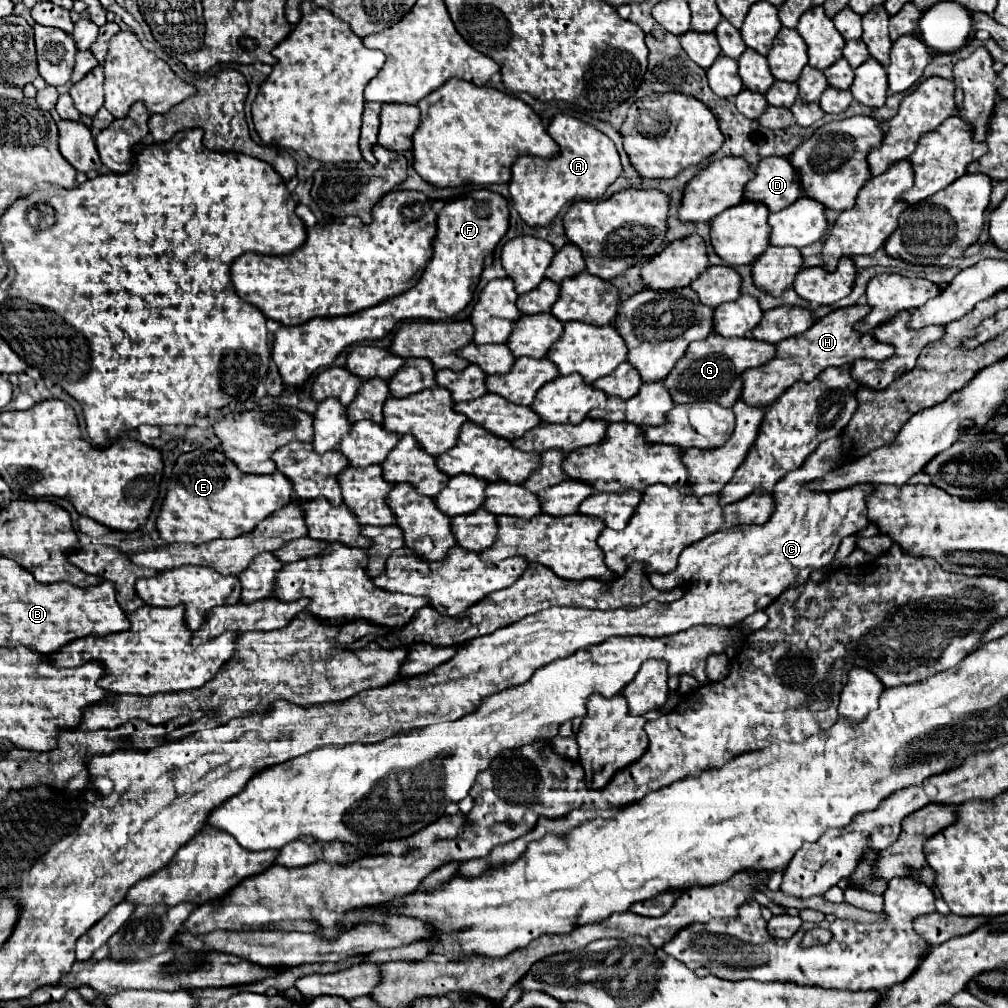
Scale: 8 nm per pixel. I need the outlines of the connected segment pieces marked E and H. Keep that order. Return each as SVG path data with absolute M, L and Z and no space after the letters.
M198 448L178 456L156 518L156 530L168 544L204 544L216 538L236 538L252 532L258 522L278 508L284 508L290 502L292 492L290 480L280 472L266 476L242 474L220 450Z
M848 306L830 312L828 316L816 320L812 328L808 328L802 336L794 336L790 340L782 340L776 344L776 356L764 366L750 368L742 372L742 394L740 398L750 406L766 406L772 404L780 394L784 394L798 380L810 382L828 366L844 366L852 364L858 358L868 360L886 360L894 352L890 344L882 344L874 340L872 334L856 334L852 328L860 318L870 312L868 306Z

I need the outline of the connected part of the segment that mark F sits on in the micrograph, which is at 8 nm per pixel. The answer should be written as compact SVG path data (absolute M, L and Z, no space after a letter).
M474 190L462 198L450 200L438 214L438 234L434 238L434 254L430 258L430 264L426 266L426 272L418 280L414 288L404 292L402 296L396 296L394 300L386 300L374 308L366 308L362 312L350 314L350 316L340 316L340 318L312 318L306 324L300 326L280 326L274 334L274 348L272 348L272 360L278 366L278 372L288 386L300 386L304 384L316 370L320 368L330 368L336 356L346 348L362 340L380 340L384 338L394 324L402 320L446 320L450 316L456 316L462 312L468 302L472 300L472 292L478 284L478 276L482 274L484 268L484 258L494 252L496 244L502 240L502 236L508 232L508 222L510 222L510 208L508 200L492 190Z

